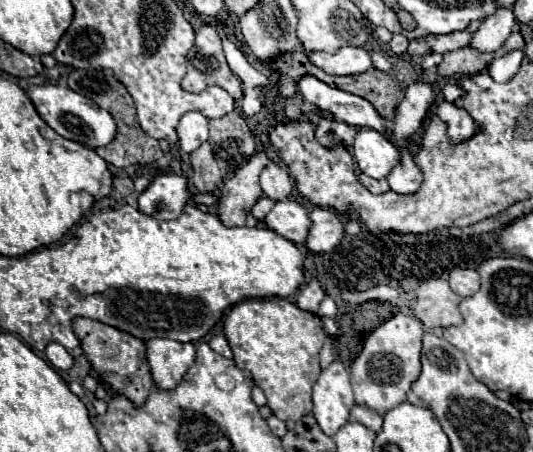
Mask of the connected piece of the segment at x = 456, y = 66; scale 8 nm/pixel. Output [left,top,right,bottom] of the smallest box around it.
[437,46,499,76]

